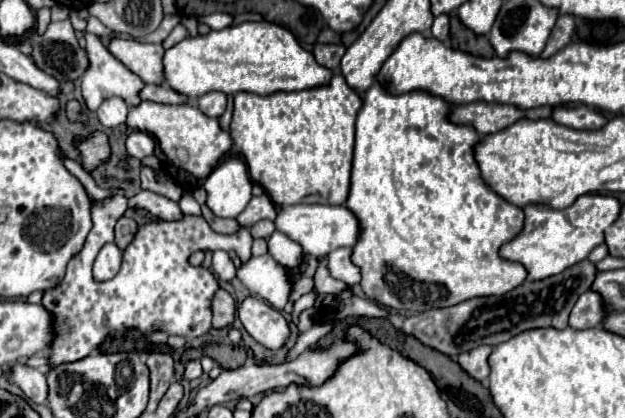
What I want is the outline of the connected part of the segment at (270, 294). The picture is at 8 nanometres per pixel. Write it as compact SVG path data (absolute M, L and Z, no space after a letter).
M271 254L251 258L247 264L241 266L237 278L249 288L253 296L267 300L277 310L283 310L293 288L291 272L281 266Z

